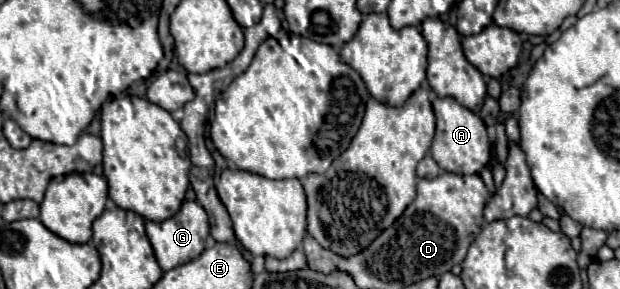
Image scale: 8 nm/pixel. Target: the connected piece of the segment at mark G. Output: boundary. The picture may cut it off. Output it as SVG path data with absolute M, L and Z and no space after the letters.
M184 202L176 216L162 220L162 222L150 222L148 220L146 222L146 234L148 234L148 240L154 248L154 254L158 258L160 268L166 272L166 270L172 270L174 266L180 266L180 264L186 264L190 260L198 258L198 254L206 246L210 226L208 226L206 212L202 210L202 206L198 202Z

